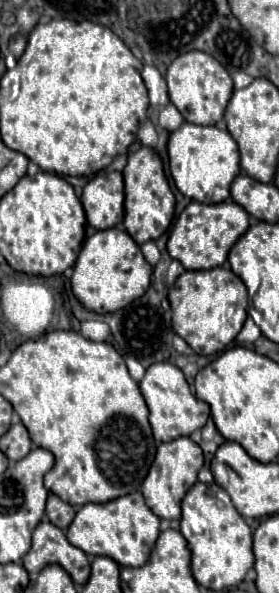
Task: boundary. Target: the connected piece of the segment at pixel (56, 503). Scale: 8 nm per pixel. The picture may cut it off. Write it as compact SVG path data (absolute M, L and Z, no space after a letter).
M48 494L48 504L46 504L46 516L48 516L48 520L54 524L54 526L58 526L58 528L62 528L62 530L66 530L68 526L70 526L70 522L74 520L74 508L70 506L70 504L66 504L64 500L60 500L56 494Z

